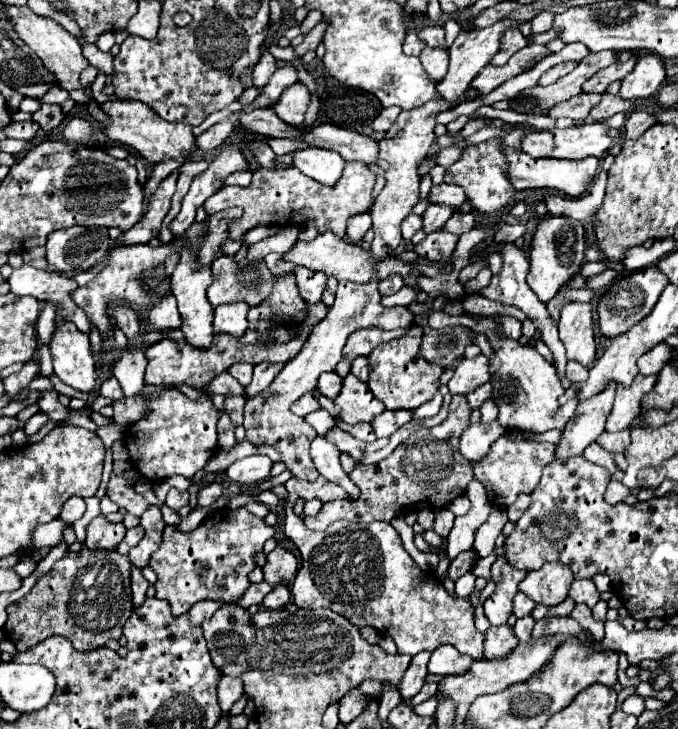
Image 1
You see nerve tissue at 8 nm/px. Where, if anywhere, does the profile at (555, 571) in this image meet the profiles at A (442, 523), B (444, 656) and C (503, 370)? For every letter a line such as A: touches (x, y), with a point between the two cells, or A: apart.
A: apart
B: apart
C: apart

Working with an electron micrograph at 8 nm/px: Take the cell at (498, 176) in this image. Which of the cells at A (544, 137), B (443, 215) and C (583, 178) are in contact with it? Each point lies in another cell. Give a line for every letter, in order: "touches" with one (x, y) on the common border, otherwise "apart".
A: touches (522, 139)
B: apart
C: touches (507, 163)

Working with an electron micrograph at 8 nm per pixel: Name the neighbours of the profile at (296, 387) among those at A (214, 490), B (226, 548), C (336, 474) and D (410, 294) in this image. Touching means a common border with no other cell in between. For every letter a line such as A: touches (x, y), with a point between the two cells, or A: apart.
A: apart
B: apart
C: touches (311, 457)
D: touches (390, 306)

